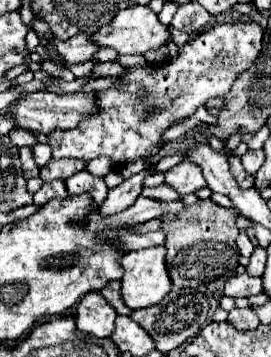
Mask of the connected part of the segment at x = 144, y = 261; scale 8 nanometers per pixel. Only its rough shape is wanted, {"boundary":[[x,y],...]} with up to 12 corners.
{"boundary":[[164,246],[126,252],[120,298],[160,304],[172,282]]}

